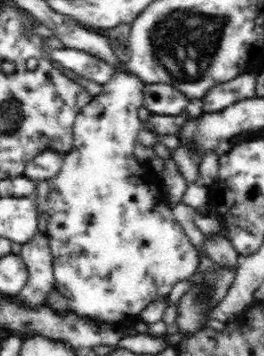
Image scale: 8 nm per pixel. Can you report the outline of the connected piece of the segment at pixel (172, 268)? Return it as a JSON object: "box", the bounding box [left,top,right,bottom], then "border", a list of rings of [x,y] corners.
{"box":[44,71,200,327],"border":[[[116,71],[113,78],[102,84],[102,91],[98,96],[93,96],[93,99],[81,109],[78,113],[73,125],[73,149],[70,153],[63,156],[62,167],[58,171],[53,181],[49,182],[49,191],[47,195],[47,202],[50,209],[47,211],[46,231],[44,235],[49,241],[49,248],[52,254],[53,274],[55,277],[55,289],[62,295],[68,297],[69,311],[74,312],[74,315],[79,319],[89,321],[97,327],[104,327],[104,325],[117,324],[121,319],[127,316],[137,316],[148,305],[154,303],[158,299],[164,299],[168,296],[174,284],[178,281],[189,279],[189,277],[197,270],[200,257],[196,247],[190,242],[184,229],[178,221],[174,218],[172,210],[166,206],[162,200],[158,190],[151,187],[146,180],[144,180],[143,163],[134,158],[134,147],[137,143],[138,132],[146,126],[138,116],[138,108],[143,105],[143,91],[145,83],[134,73],[118,72]]]}

